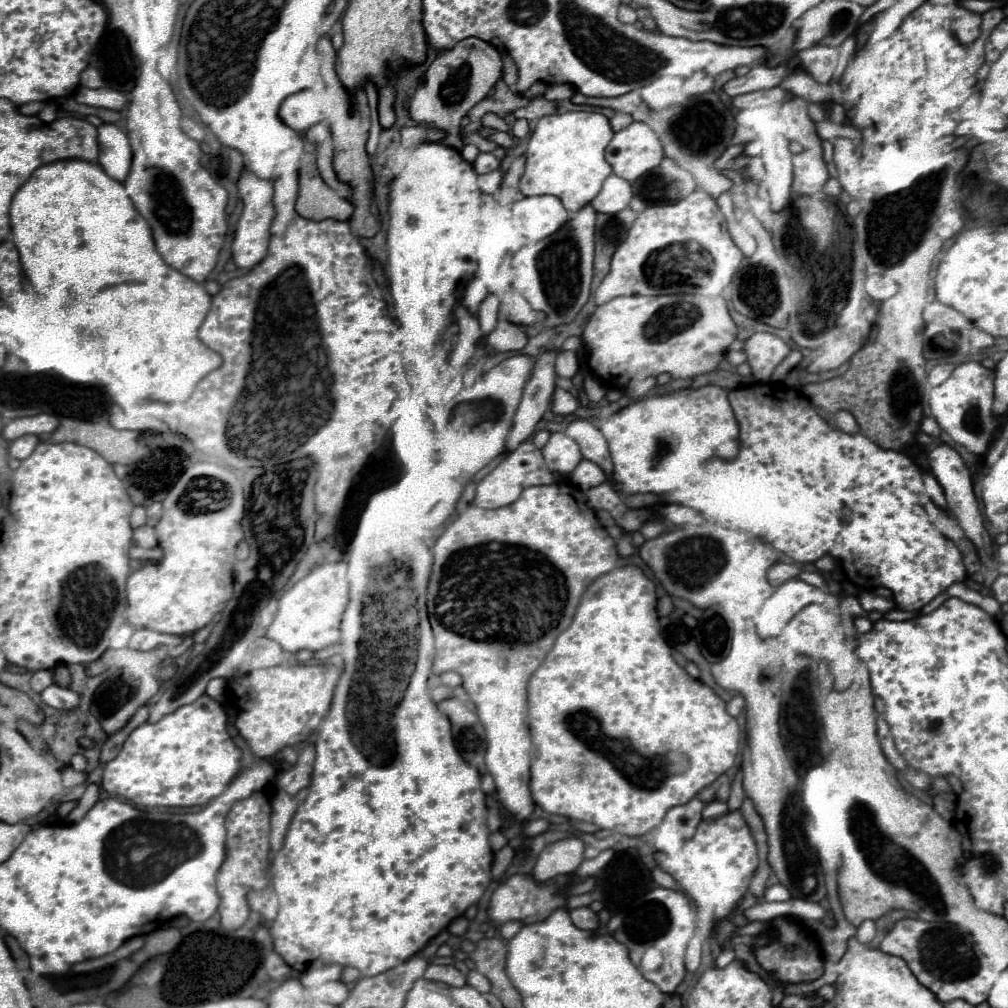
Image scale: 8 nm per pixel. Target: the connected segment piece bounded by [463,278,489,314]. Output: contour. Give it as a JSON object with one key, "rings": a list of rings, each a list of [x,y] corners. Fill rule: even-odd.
{"rings":[[[475,278],[475,280],[467,286],[467,290],[465,290],[465,296],[463,296],[463,306],[467,306],[467,308],[475,314],[475,312],[477,312],[479,302],[481,302],[487,294],[489,294],[489,292],[487,292],[485,284],[483,284],[479,278]]]}

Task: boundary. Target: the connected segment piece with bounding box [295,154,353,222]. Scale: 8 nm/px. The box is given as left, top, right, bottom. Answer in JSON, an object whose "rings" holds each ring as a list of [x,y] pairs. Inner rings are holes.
{"rings":[[[305,154],[299,170],[299,196],[295,202],[295,210],[299,216],[315,222],[327,218],[345,222],[353,214],[353,204],[347,198],[341,198],[321,180],[313,156]]]}

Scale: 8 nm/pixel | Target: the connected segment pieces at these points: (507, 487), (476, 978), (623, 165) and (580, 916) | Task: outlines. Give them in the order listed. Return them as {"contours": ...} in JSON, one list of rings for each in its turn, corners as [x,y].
{"contours":[[[[527,440],[527,442],[519,444],[519,448],[515,452],[511,452],[491,474],[487,474],[477,484],[477,494],[475,494],[473,504],[481,506],[481,508],[501,508],[501,506],[507,506],[507,504],[515,502],[525,488],[541,486],[541,484],[551,484],[553,480],[555,480],[553,472],[547,470],[547,466],[543,462],[541,450],[533,442]]],[[[471,970],[469,972],[469,976],[467,976],[467,984],[469,986],[473,986],[473,988],[477,988],[479,992],[489,992],[489,980],[483,976],[483,974],[479,974],[477,970]]],[[[633,122],[613,136],[605,150],[605,158],[613,174],[635,182],[639,176],[659,166],[665,154],[653,130],[643,122]]],[[[575,908],[575,910],[569,910],[569,914],[571,914],[571,922],[579,930],[595,930],[599,926],[597,914],[591,912],[589,908]]]]}

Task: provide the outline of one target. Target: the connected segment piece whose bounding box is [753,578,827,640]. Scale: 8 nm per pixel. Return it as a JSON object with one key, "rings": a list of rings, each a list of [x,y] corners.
{"rings":[[[797,578],[781,584],[753,618],[759,638],[777,638],[783,626],[807,604],[823,604],[827,592]]]}

